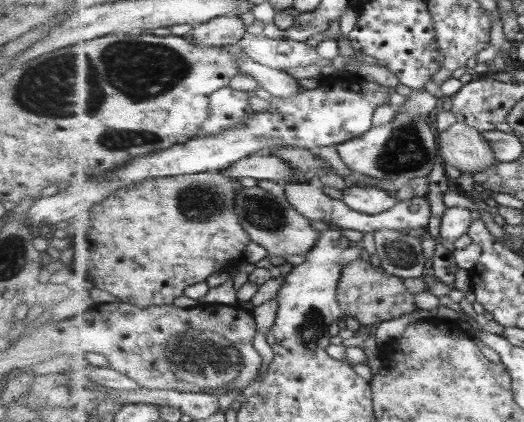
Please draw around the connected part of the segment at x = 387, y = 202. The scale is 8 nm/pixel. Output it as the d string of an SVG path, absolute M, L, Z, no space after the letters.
M351 186L343 192L343 199L357 212L375 216L396 207L400 201L389 191L379 187Z

